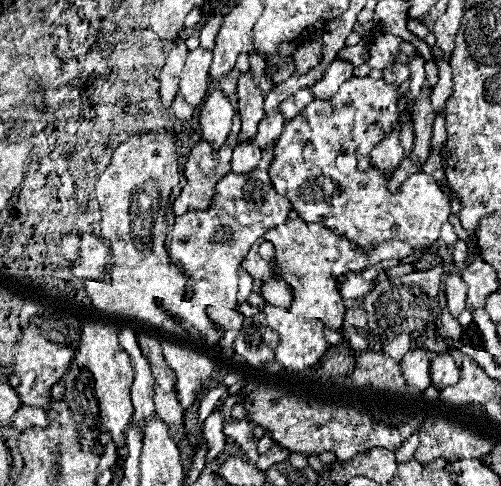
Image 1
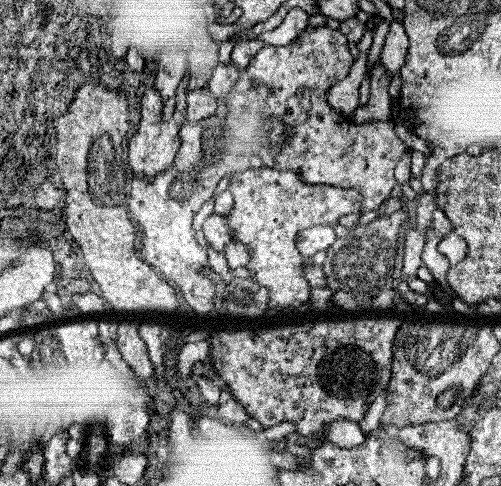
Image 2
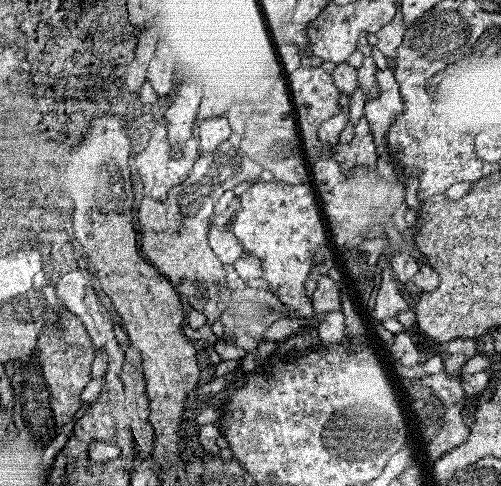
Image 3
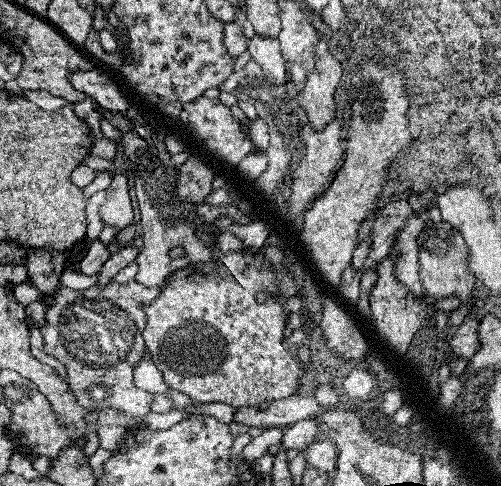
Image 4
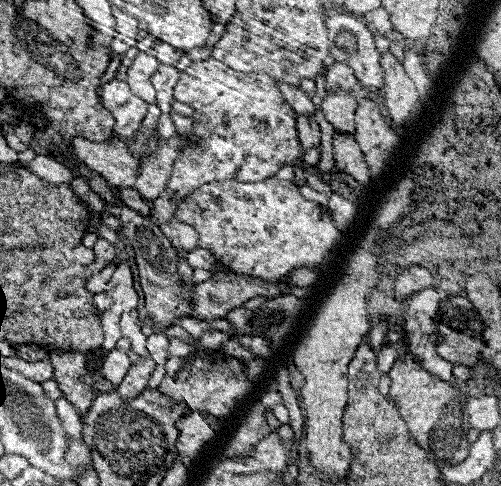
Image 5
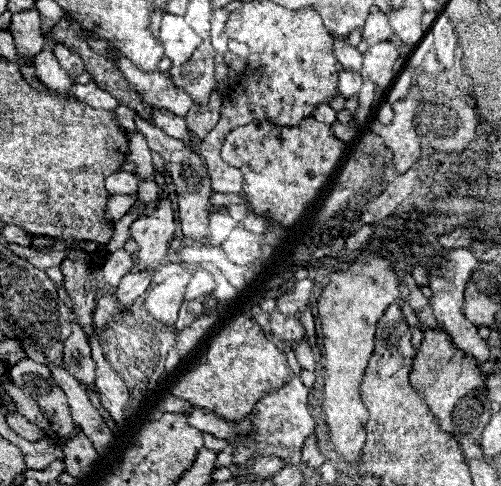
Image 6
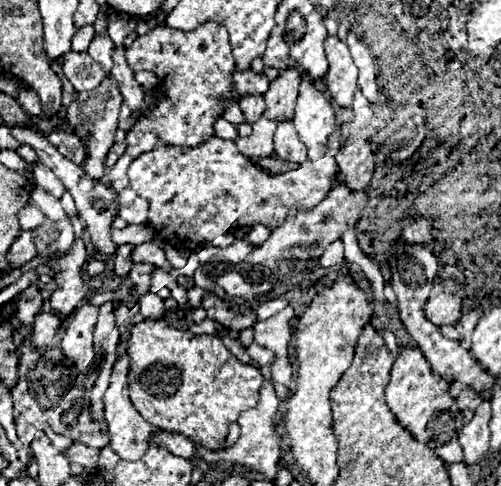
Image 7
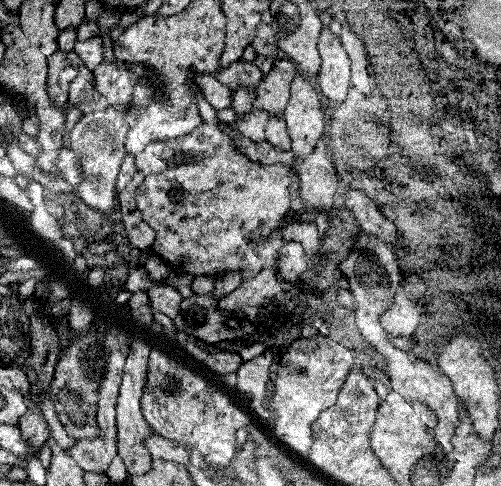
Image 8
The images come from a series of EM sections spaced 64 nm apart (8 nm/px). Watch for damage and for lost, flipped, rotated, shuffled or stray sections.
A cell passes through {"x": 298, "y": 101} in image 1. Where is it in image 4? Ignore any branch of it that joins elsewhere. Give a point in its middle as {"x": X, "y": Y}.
{"x": 220, "y": 7}

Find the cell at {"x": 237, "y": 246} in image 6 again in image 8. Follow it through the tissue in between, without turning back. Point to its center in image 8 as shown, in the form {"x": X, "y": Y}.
{"x": 140, "y": 306}

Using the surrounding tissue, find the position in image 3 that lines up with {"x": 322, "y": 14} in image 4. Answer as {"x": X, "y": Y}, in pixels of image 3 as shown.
{"x": 159, "y": 103}

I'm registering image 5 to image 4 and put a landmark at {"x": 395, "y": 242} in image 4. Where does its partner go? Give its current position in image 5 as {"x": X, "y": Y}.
{"x": 419, "y": 315}

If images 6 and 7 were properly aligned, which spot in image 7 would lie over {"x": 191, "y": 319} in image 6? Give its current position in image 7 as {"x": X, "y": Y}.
{"x": 133, "y": 326}

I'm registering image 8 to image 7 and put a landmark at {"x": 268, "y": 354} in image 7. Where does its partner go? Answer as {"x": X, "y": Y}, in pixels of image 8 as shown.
{"x": 255, "y": 393}

